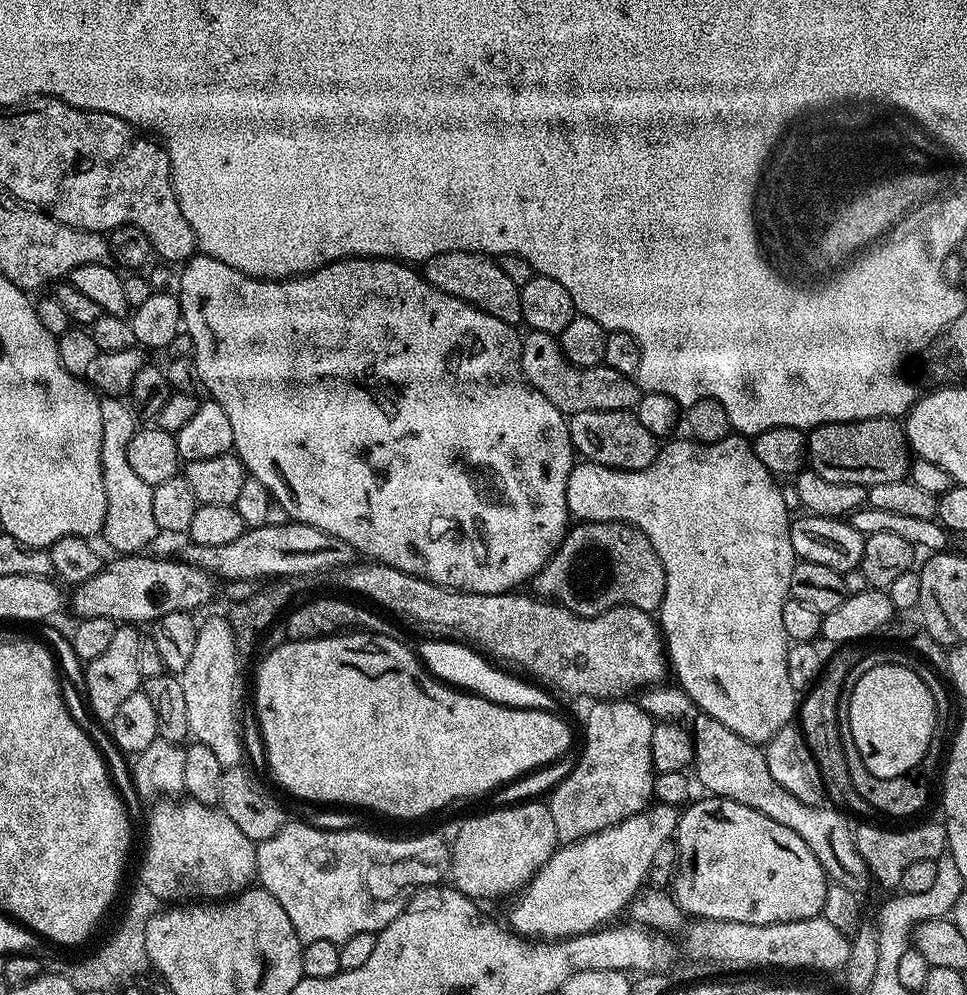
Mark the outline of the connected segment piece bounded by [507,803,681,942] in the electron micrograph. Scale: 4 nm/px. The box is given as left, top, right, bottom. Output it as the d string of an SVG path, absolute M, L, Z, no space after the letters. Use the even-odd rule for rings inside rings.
M653 803L606 830L557 847L555 854L511 901L507 927L521 938L555 942L594 932L615 921L619 917L616 915L623 908L625 911L645 887L654 854L658 846L675 837L680 813L680 808Z

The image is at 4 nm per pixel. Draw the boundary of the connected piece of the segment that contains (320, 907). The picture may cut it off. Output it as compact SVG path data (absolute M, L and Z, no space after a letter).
M288 822L285 823L283 830L276 834L274 838L262 840L256 844L256 874L259 887L265 888L270 895L278 898L278 906L282 906L282 910L286 910L286 918L290 918L290 926L294 926L301 945L306 945L310 942L334 942L342 945L350 938L354 938L354 934L366 934L367 932L379 934L387 924L394 922L394 918L398 918L398 914L407 908L408 898L413 890L439 885L443 881L440 879L443 876L445 879L449 872L450 844L449 841L443 840L439 834L412 836L409 840L395 840L392 836L379 836L376 832L363 832L358 826L336 831L324 831L308 822L307 824Z

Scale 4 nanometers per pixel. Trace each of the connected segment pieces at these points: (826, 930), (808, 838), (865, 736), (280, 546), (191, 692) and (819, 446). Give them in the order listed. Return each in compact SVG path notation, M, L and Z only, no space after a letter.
M823 915L798 922L781 924L747 924L725 920L702 920L692 918L681 930L684 939L682 952L692 960L713 960L716 964L737 964L740 970L763 970L775 968L813 968L816 972L835 973L846 962L850 954L849 937L830 926Z
M661 682L645 687L639 693L638 703L642 710L646 710L657 721L683 722L690 726L692 758L697 776L695 779L698 784L700 779L701 786L708 791L705 793L750 806L766 814L766 818L774 818L774 822L786 826L786 830L794 830L798 838L806 842L814 858L818 858L829 881L846 886L857 894L863 893L863 888L870 884L870 877L866 862L862 862L862 854L858 854L856 843L852 840L854 828L853 825L848 825L849 817L835 806L824 808L823 803L807 804L794 798L790 790L782 790L782 786L774 782L770 766L766 766L761 745L752 744L746 738L734 734L734 730L722 726L722 722L699 711L683 690L669 684Z
M904 665L874 666L854 681L846 696L846 722L850 726L850 734L854 734L854 746L858 746L858 754L862 754L866 770L878 778L898 778L917 771L916 767L923 762L928 747L934 744L935 716L934 698L926 682Z
M269 522L261 528L248 528L234 542L226 542L226 546L198 546L185 543L182 558L208 573L213 578L229 580L250 580L264 582L269 578L292 578L288 576L312 576L315 572L331 573L333 568L345 568L357 559L355 548L318 530L309 524Z
M223 615L212 616L197 627L194 654L190 662L186 662L186 670L180 676L191 739L205 744L225 769L237 767L246 756L241 717L236 708L236 675L240 672L236 656L238 649L231 622Z
M895 419L851 420L823 424L807 433L807 467L813 468L826 482L860 484L863 488L878 486L878 482L898 482L905 479L910 463L908 440L903 427Z

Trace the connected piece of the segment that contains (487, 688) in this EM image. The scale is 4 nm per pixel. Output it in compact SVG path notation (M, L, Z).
M450 638L444 639L448 640L426 640L420 648L418 647L421 663L436 679L443 681L449 687L482 696L496 705L504 705L507 708L538 709L540 711L555 711L557 709L556 702L546 692L547 689L527 679L524 681L490 664L483 653L467 643Z

